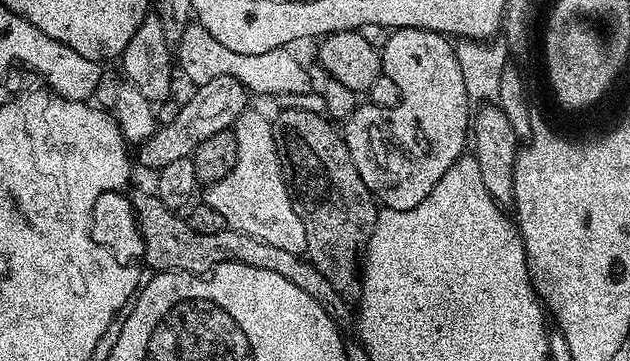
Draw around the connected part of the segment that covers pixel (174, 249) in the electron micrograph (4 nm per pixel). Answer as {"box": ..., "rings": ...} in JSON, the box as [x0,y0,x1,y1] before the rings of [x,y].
{"box":[132,192,356,332],"rings":[[[140,192],[132,198],[136,222],[145,245],[143,261],[152,268],[151,271],[178,271],[191,275],[205,275],[220,264],[242,264],[256,269],[269,270],[281,274],[304,290],[329,315],[334,325],[341,331],[348,332],[355,327],[356,316],[342,295],[329,285],[309,259],[294,255],[288,250],[277,249],[266,242],[252,238],[251,235],[226,229],[212,235],[199,234],[188,226],[186,220],[175,211],[166,207],[155,193]]]}

